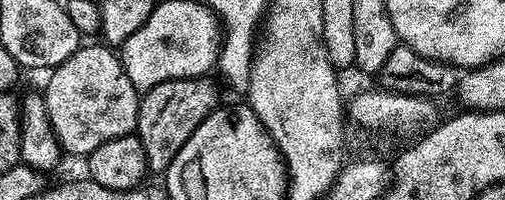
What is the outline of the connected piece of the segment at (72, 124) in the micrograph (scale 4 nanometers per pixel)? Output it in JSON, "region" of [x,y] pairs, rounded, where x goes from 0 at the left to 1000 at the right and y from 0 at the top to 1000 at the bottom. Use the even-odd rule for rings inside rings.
{"region":[[[216,230],[156,235],[135,305],[97,360],[87,490],[91,560],[103,605],[115,715],[125,760],[174,785],[206,705],[259,670],[273,630],[277,465],[253,405],[246,325]]]}

